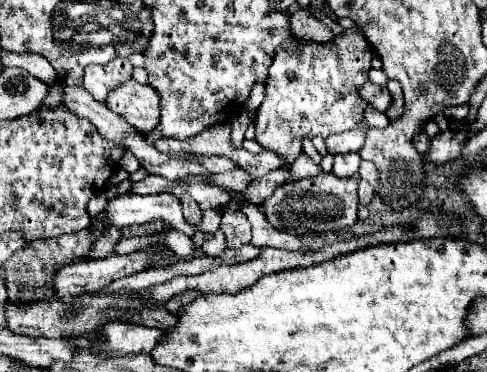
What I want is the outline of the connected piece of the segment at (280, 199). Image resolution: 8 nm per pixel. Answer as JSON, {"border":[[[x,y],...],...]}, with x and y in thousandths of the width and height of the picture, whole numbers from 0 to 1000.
{"border":[[[659,465],[618,487],[598,487],[565,508],[565,519],[544,540],[548,594],[569,605],[569,616],[602,632],[626,626],[667,626],[717,616],[733,594],[733,481],[696,481],[684,465]]]}

